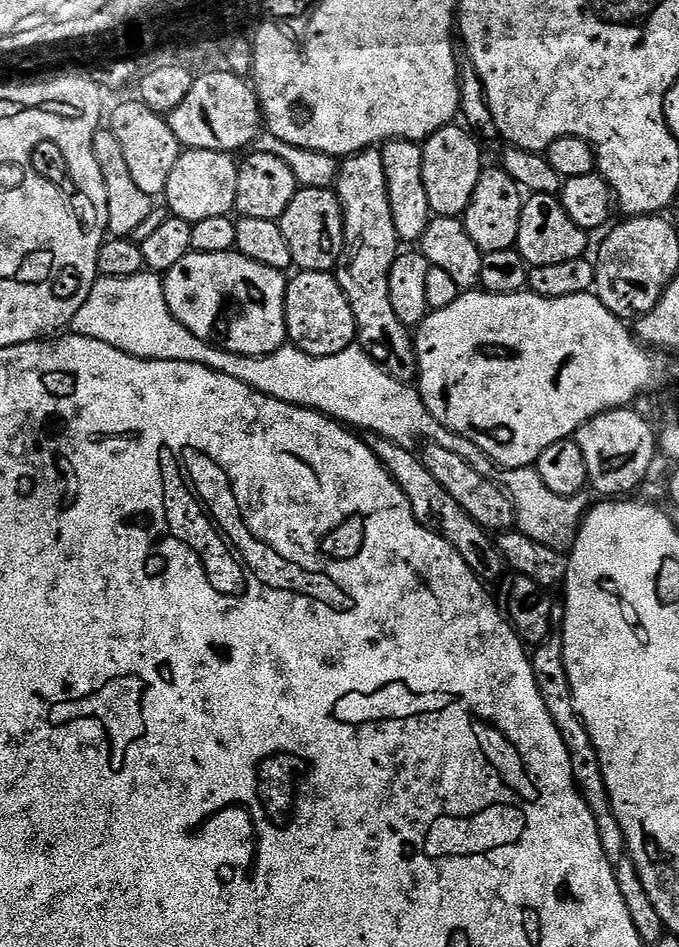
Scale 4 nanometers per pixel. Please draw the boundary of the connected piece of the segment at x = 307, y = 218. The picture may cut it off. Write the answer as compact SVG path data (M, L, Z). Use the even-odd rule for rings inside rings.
M301 187L278 221L282 238L290 246L292 263L302 272L332 272L344 253L344 207L331 187Z

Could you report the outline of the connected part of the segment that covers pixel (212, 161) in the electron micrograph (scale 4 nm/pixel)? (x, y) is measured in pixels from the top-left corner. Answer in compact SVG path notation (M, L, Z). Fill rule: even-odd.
M214 150L181 151L178 162L174 162L174 171L170 174L170 182L166 182L163 199L168 200L166 208L171 215L189 220L193 224L202 222L202 218L218 218L227 216L235 209L238 194L237 161L229 153Z

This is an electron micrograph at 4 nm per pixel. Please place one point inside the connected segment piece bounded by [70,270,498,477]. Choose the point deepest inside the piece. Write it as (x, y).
(131, 314)

